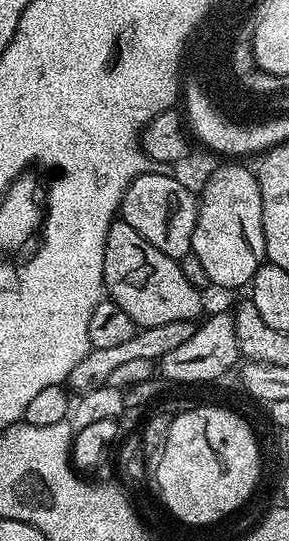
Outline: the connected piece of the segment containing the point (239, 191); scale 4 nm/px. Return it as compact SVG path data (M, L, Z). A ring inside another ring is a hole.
M237 161L225 164L199 191L191 253L199 257L213 287L241 287L252 284L257 268L266 262L261 190L250 168L240 167Z

